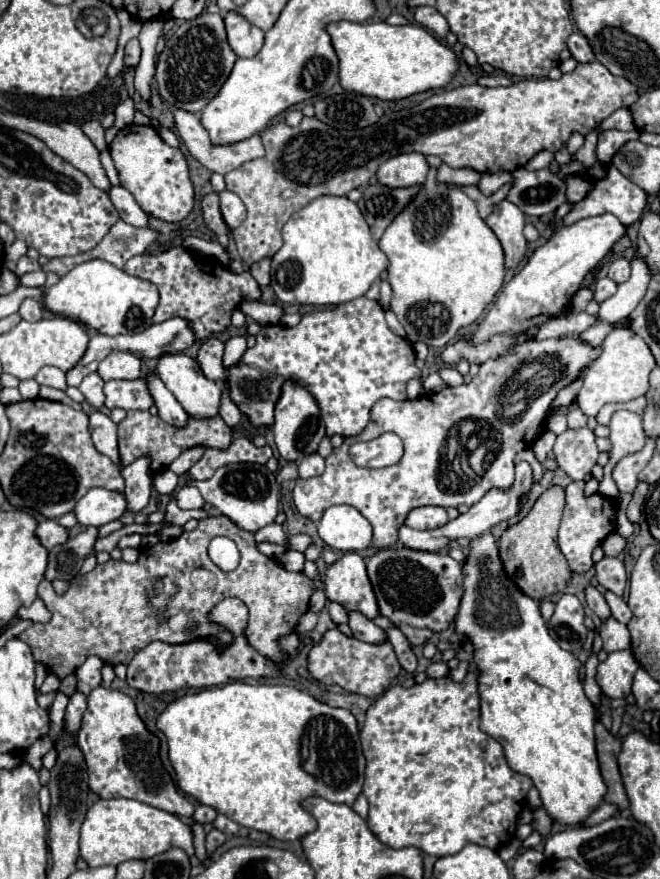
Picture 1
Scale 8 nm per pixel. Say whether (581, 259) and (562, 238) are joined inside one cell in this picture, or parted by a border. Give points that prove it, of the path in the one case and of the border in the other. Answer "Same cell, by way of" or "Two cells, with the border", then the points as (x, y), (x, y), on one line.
Same cell, by way of (586, 254)

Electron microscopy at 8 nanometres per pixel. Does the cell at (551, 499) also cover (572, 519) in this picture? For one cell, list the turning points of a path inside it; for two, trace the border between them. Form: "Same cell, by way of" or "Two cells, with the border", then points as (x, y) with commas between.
Two cells, with the border (564, 486), (565, 507), (557, 541), (559, 550), (567, 559), (572, 573)

